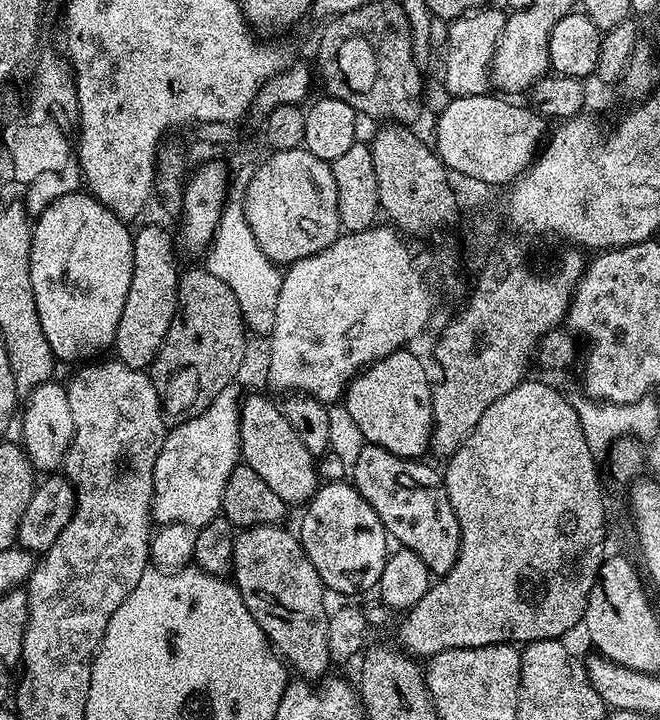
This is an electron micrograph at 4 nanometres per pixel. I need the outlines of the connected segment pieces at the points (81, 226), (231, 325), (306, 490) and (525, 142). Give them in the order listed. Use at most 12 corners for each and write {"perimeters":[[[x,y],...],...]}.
{"perimeters":[[[84,190],[35,217],[30,282],[57,361],[113,347],[133,233]],[[207,267],[183,269],[150,365],[161,409],[206,410],[244,364],[244,315]],[[241,399],[240,454],[285,505],[307,505],[317,461],[277,401]],[[490,95],[451,97],[434,151],[491,186],[528,171],[546,120]]]}

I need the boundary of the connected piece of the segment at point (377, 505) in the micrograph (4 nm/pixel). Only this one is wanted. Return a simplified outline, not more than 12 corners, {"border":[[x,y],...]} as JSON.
{"border":[[365,443],[350,480],[443,578],[460,527],[441,473]]}

